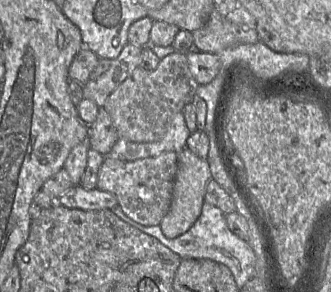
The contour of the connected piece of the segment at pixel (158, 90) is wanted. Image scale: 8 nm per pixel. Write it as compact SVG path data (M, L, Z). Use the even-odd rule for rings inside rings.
M174 52L160 60L154 71L137 67L108 97L103 106L120 138L135 143L156 142L167 132L170 121L191 103L199 84L192 76L185 54Z

